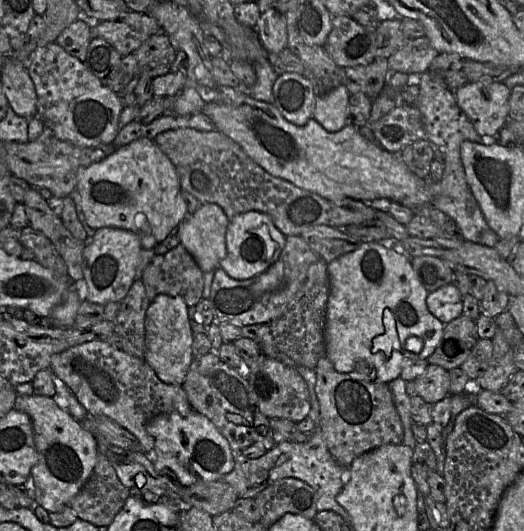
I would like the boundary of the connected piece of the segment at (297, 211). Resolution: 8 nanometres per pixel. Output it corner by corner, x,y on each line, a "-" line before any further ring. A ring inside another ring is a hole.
169,130
157,135
153,141
174,165
182,191
193,195
201,205
219,205
229,220
244,212
258,211
268,214
285,236
300,236
318,225
343,229
376,219
377,210
369,203
351,198
329,201
269,174
218,130

